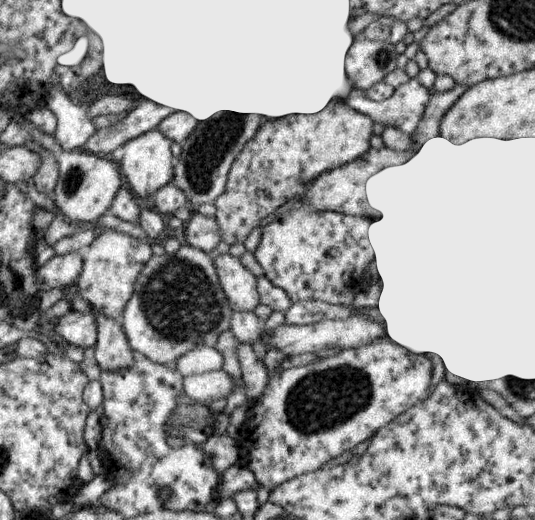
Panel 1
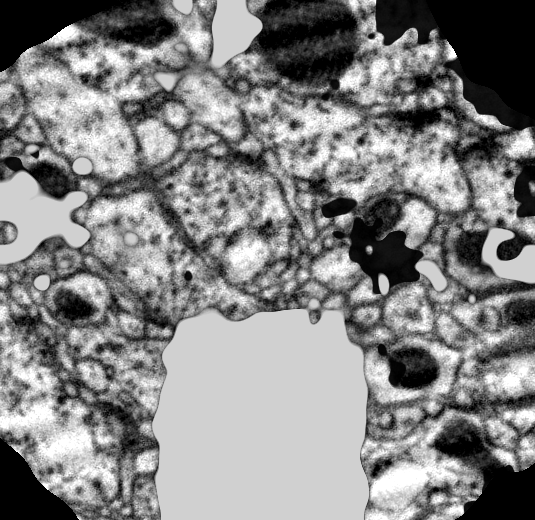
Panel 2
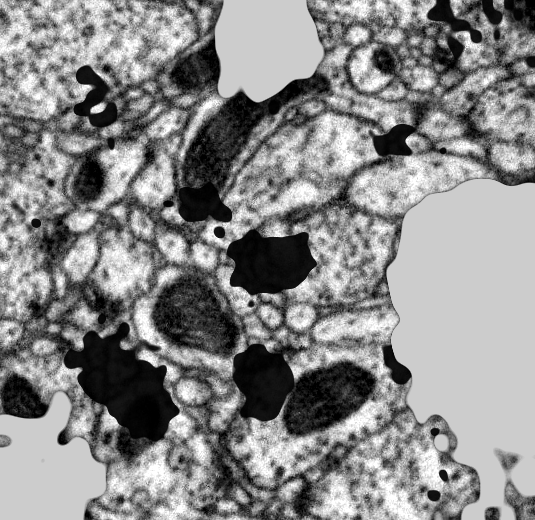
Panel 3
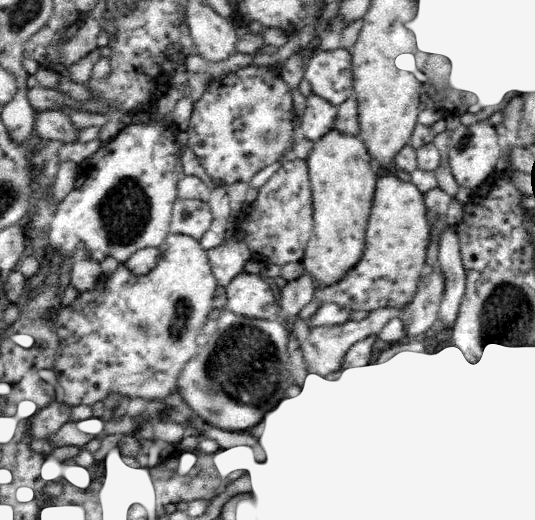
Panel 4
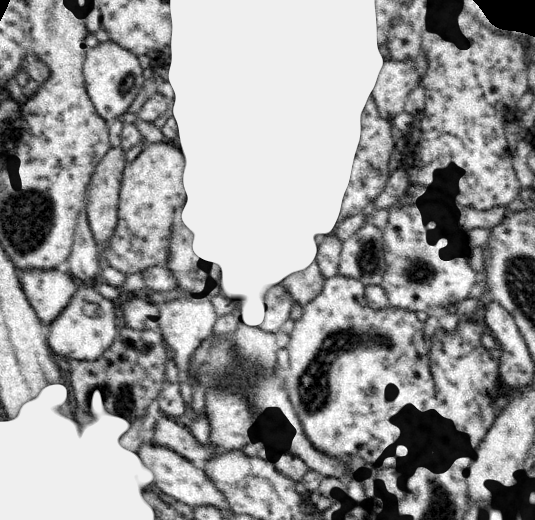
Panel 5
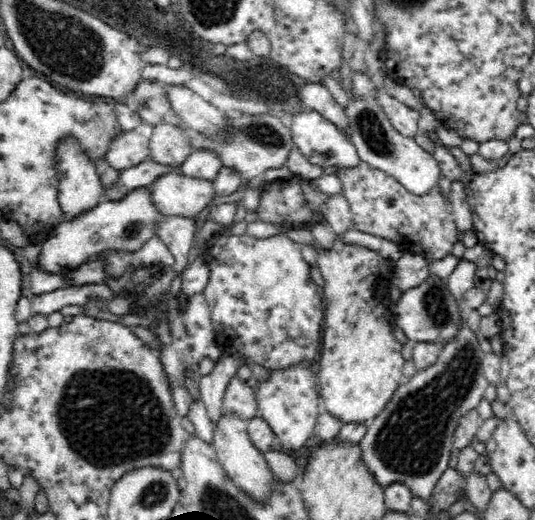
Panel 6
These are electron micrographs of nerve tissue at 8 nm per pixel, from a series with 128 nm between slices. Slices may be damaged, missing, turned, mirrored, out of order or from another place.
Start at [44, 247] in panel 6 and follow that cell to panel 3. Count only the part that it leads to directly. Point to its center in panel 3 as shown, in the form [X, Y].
[185, 319]

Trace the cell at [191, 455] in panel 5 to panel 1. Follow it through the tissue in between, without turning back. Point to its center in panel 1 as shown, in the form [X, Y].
[111, 352]

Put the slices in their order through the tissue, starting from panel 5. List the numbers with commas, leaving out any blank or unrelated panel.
5, 4, 1, 3, 2, 6

